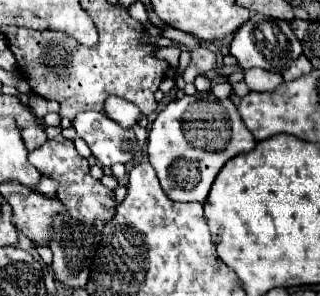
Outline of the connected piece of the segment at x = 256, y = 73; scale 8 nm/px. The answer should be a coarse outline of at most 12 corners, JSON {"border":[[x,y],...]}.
{"border":[[253,68],[245,82],[253,92],[271,92],[281,74]]}

